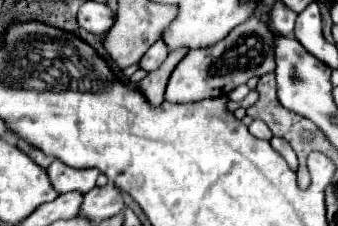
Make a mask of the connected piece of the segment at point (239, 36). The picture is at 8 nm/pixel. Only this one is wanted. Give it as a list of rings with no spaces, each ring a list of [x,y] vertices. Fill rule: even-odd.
[[[252,16],[236,26],[222,42],[200,50],[190,50],[170,74],[164,98],[168,102],[196,102],[204,98],[218,98],[222,94],[226,96],[236,86],[246,84],[252,76],[264,76],[268,72],[274,72],[274,46],[276,42],[272,28]]]

